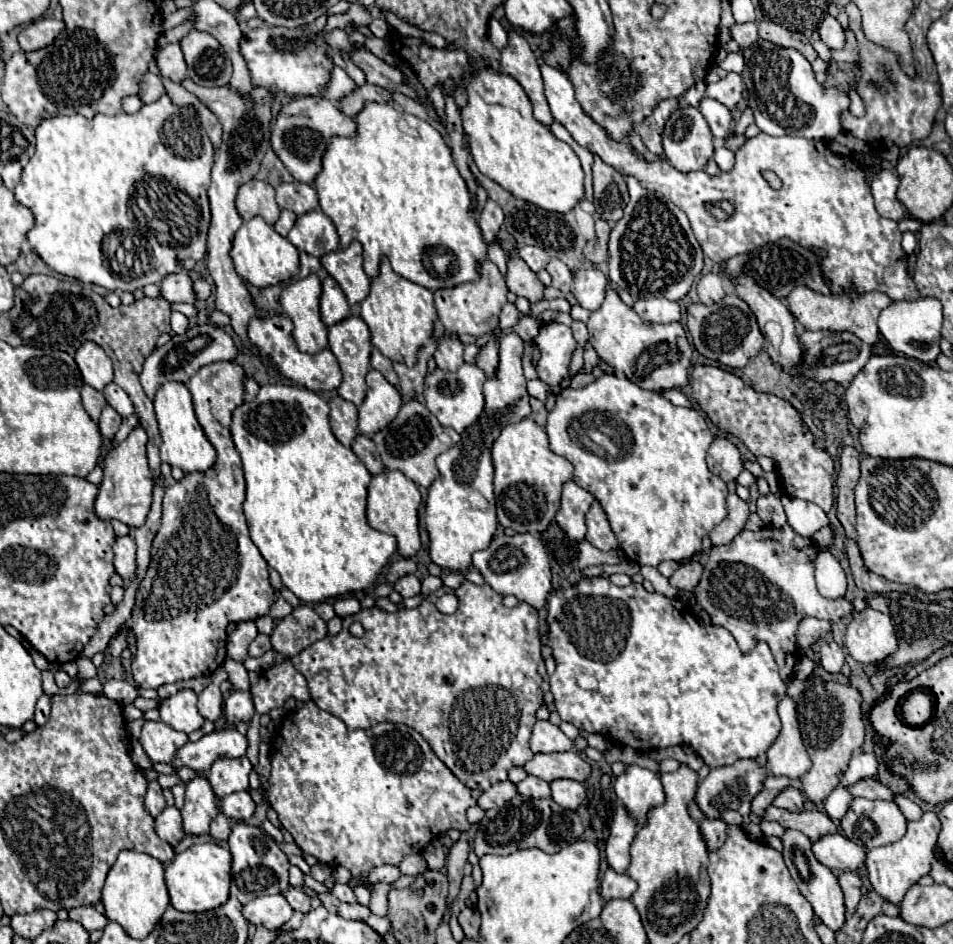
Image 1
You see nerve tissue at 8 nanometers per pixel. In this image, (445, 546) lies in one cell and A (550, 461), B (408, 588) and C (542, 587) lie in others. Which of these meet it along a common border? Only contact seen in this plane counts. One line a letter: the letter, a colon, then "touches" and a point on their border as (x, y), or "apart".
A: touches (493, 464)
B: apart
C: touches (479, 550)

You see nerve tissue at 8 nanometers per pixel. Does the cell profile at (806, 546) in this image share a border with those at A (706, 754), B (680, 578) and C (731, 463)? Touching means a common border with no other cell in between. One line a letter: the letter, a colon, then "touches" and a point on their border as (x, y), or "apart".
A: touches (752, 649)
B: touches (700, 577)
C: apart

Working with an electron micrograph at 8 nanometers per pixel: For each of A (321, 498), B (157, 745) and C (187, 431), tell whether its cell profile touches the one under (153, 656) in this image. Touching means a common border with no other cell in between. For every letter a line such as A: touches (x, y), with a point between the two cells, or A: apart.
A: touches (245, 489)
B: apart
C: touches (203, 431)

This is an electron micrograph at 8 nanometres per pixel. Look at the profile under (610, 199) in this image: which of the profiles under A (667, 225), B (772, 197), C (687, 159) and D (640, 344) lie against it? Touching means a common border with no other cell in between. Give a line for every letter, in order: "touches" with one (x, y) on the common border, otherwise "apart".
A: touches (627, 200)
B: touches (609, 164)
C: apart
D: apart

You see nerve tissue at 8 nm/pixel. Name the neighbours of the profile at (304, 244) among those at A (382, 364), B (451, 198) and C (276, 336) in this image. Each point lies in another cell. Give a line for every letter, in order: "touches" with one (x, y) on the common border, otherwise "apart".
A: apart
B: touches (333, 223)
C: apart

